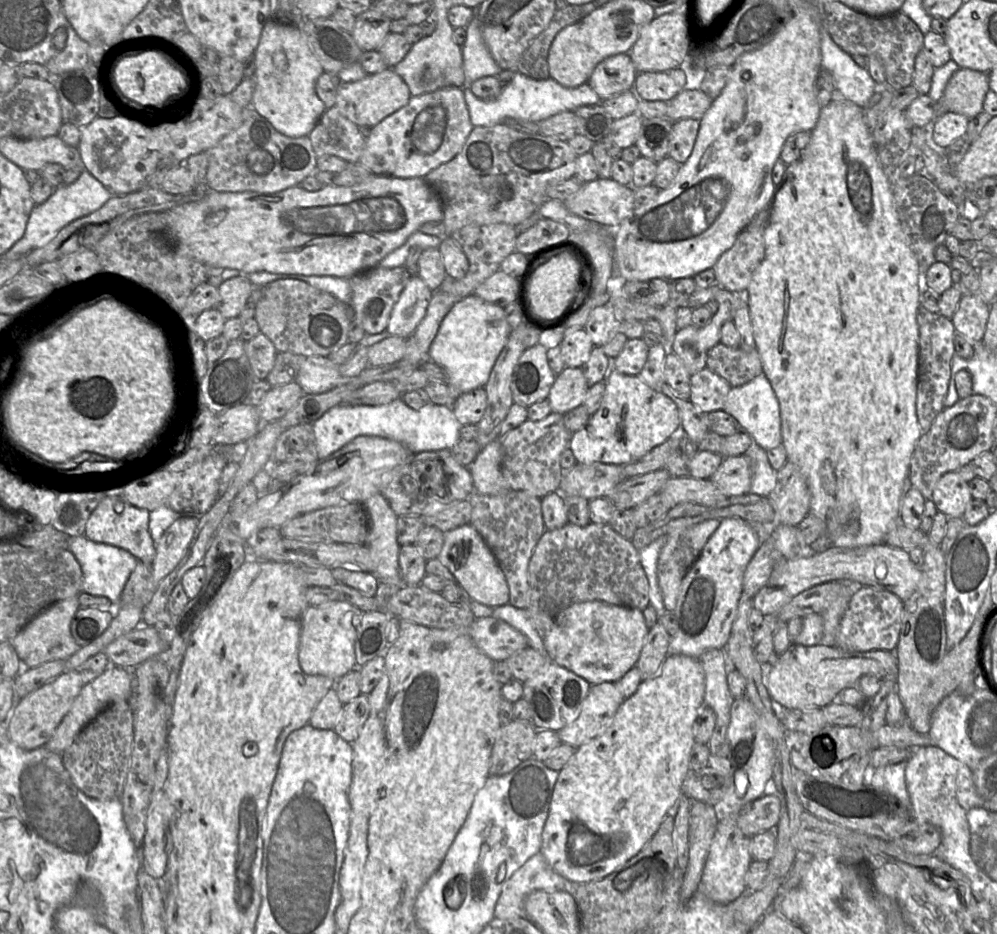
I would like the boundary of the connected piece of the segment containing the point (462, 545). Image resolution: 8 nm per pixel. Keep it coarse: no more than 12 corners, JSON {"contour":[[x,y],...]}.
{"contour":[[470,524],[444,533],[437,558],[469,599],[509,602],[505,576]]}

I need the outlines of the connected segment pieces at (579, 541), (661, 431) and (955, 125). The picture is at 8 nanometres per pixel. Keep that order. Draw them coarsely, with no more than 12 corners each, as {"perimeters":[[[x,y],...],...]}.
{"perimeters":[[[609,524],[546,530],[526,609],[541,636],[573,603],[650,604],[639,551]],[[611,368],[568,448],[626,465],[678,436],[671,399]],[[945,112],[929,137],[946,148],[966,134],[969,118]]]}

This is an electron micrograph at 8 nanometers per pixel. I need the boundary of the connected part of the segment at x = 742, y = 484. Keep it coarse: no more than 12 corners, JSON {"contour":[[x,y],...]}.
{"contour":[[746,455],[726,457],[709,478],[727,497],[750,492]]}

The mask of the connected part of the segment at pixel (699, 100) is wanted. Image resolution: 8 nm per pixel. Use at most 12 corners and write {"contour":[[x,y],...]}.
{"contour":[[685,88],[668,102],[672,122],[699,121],[713,100],[699,88]]}

